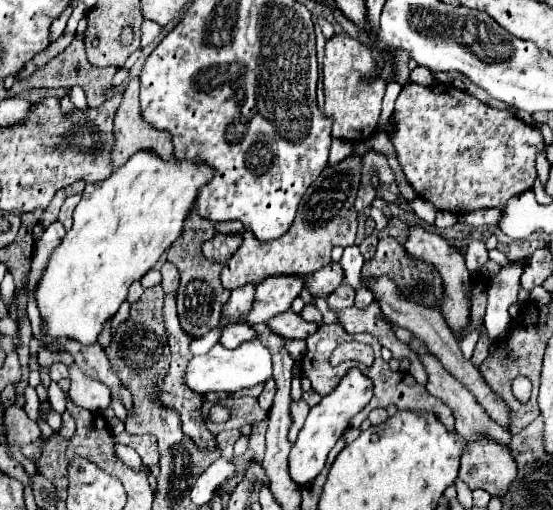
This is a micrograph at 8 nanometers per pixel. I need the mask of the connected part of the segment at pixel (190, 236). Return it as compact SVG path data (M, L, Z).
M192 212L192 216L188 216L184 222L184 230L182 230L180 238L168 250L168 262L172 262L180 272L180 288L178 288L178 300L176 300L180 326L186 334L190 334L194 338L204 336L220 322L222 308L230 298L230 292L224 290L220 284L222 264L208 262L200 250L202 242L214 238L214 234L216 234L214 224Z

